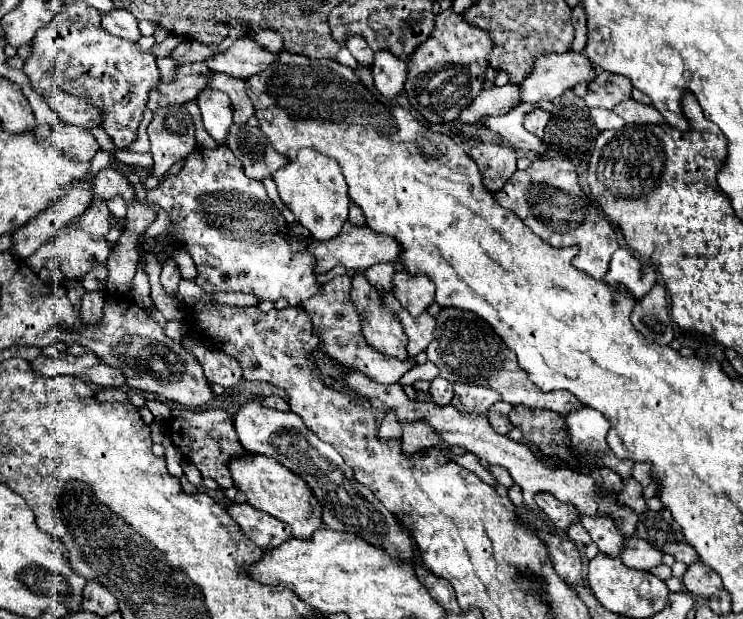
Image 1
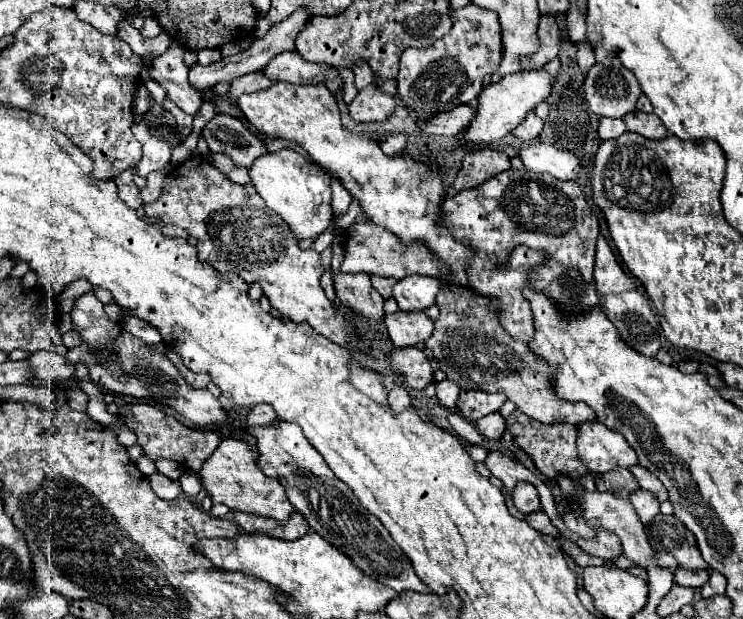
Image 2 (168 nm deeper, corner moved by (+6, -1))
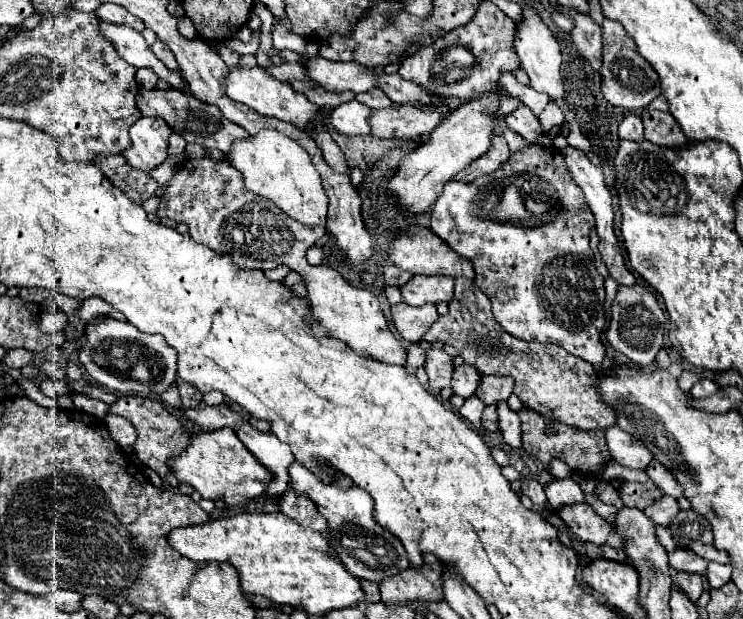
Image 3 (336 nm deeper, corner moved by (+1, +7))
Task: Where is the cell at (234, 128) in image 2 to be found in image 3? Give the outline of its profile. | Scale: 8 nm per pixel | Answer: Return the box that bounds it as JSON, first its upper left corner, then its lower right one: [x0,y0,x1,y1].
[136,89,250,153]

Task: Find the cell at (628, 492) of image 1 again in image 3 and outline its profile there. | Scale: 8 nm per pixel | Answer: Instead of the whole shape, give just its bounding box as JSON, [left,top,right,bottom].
[650,495,680,525]

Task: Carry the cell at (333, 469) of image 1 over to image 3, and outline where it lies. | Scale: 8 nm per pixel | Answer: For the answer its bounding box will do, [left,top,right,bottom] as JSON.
[288,461,410,585]

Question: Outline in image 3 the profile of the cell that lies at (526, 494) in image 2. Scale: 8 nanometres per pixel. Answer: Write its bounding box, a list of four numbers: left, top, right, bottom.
[522,479,546,507]

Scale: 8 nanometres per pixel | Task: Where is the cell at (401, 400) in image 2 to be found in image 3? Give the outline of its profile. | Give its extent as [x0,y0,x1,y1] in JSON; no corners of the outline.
[404,345,426,375]

